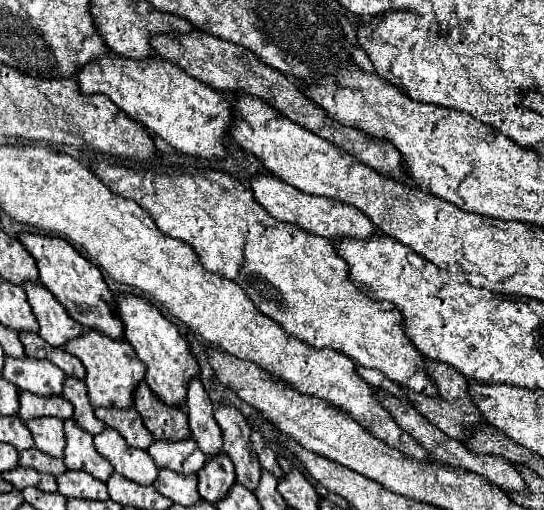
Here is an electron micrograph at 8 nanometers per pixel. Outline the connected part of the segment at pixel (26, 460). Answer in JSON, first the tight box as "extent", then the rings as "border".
{"extent":[20,447,66,475],"border":[[[36,447],[26,449],[26,451],[20,451],[20,465],[22,467],[32,467],[36,471],[50,473],[50,475],[60,475],[60,473],[66,471],[64,459],[54,459],[50,455],[44,455]]]}

